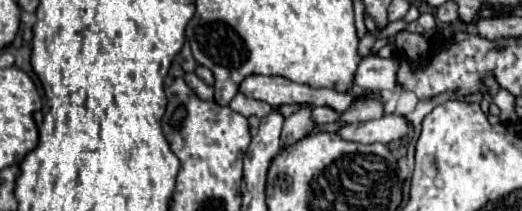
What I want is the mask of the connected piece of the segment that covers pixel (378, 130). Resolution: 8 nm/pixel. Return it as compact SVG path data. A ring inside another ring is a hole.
M386 115L374 121L364 121L364 123L354 123L342 127L338 133L356 143L392 143L396 139L406 137L410 125L406 117L400 115Z

